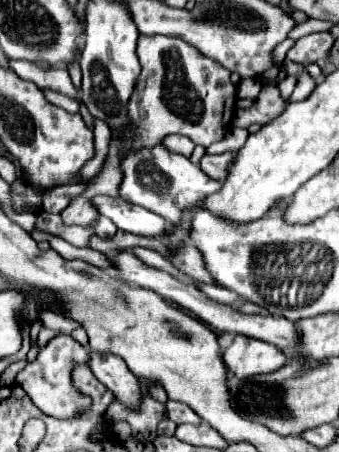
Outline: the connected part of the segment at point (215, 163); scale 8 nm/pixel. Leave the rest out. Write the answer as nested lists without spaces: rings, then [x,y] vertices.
[[[224,152],[220,156],[210,156],[206,154],[202,160],[200,160],[200,168],[214,180],[220,180],[224,182],[228,178],[228,168],[230,164],[234,162],[236,158],[236,152]]]

